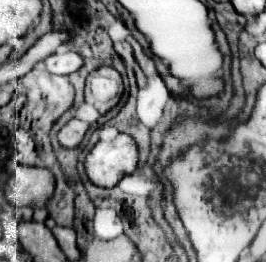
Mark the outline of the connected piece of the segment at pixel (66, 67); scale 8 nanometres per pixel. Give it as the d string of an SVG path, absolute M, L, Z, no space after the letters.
M59 50L45 60L45 66L53 74L73 74L83 66L83 60L81 60L81 54L73 50L65 50L65 52Z

